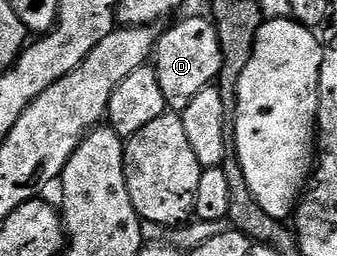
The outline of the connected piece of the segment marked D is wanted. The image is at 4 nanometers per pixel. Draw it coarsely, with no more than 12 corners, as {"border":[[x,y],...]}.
{"border":[[210,17],[158,35],[155,75],[181,112],[223,67]]}

